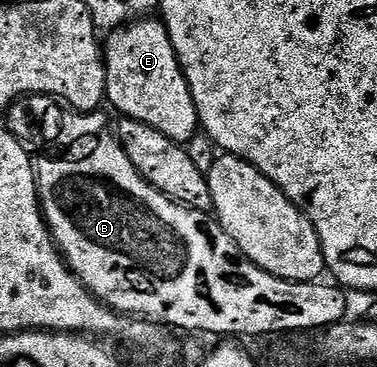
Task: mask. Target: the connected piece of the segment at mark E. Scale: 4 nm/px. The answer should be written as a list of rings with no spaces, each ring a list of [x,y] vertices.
[[[135,18],[106,33],[103,49],[103,64],[107,67],[107,94],[106,103],[112,104],[120,113],[120,117],[137,122],[145,122],[145,126],[153,126],[165,138],[173,142],[186,145],[187,140],[200,131],[201,125],[197,106],[193,102],[193,94],[189,90],[189,82],[179,65],[177,54],[173,50],[173,42],[167,33],[167,27],[162,19],[147,20],[151,18]]]

